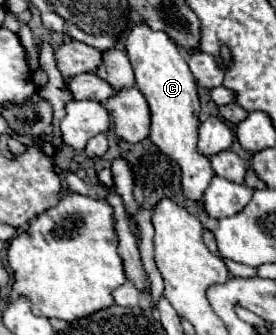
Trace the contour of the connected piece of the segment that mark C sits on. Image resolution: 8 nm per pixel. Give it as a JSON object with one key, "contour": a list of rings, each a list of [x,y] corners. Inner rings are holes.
{"contour":[[[146,22],[134,26],[126,38],[126,54],[134,68],[136,86],[144,94],[150,106],[150,140],[182,168],[182,190],[188,198],[200,200],[214,172],[210,160],[196,150],[198,140],[198,112],[200,102],[196,94],[196,82],[188,70],[186,58],[174,40],[160,30],[152,30]]]}

